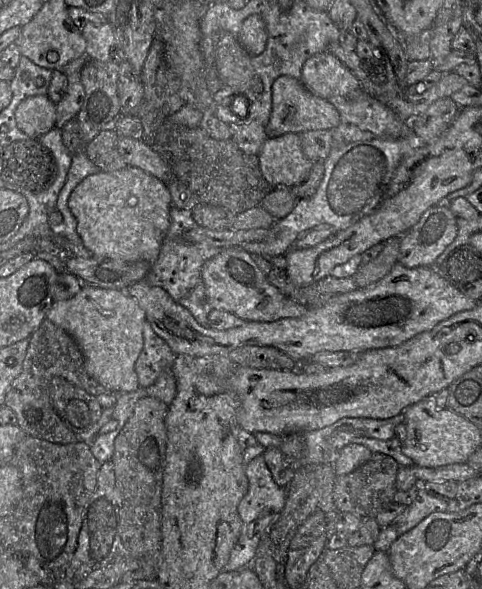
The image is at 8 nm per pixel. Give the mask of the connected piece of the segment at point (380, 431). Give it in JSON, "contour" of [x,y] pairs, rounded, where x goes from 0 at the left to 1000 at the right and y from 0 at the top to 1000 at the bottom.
{"contour":[[[836,701],[805,711],[716,708],[685,723],[631,733],[631,788],[691,788],[716,757],[737,752],[757,757],[772,769],[793,769],[813,776],[830,793],[857,793],[861,786],[836,769],[834,752],[820,740],[822,723],[838,713]]]}

